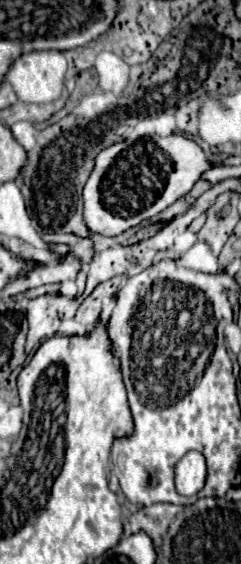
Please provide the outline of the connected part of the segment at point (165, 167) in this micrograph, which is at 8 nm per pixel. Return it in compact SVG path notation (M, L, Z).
M150 135L150 137L140 137L136 141L126 139L126 141L114 143L96 157L94 171L84 187L84 193L82 193L84 221L92 233L100 233L106 237L120 235L122 231L140 225L142 221L158 215L160 211L170 207L174 201L184 197L206 169L210 169L208 155L184 135L170 135L170 137Z

